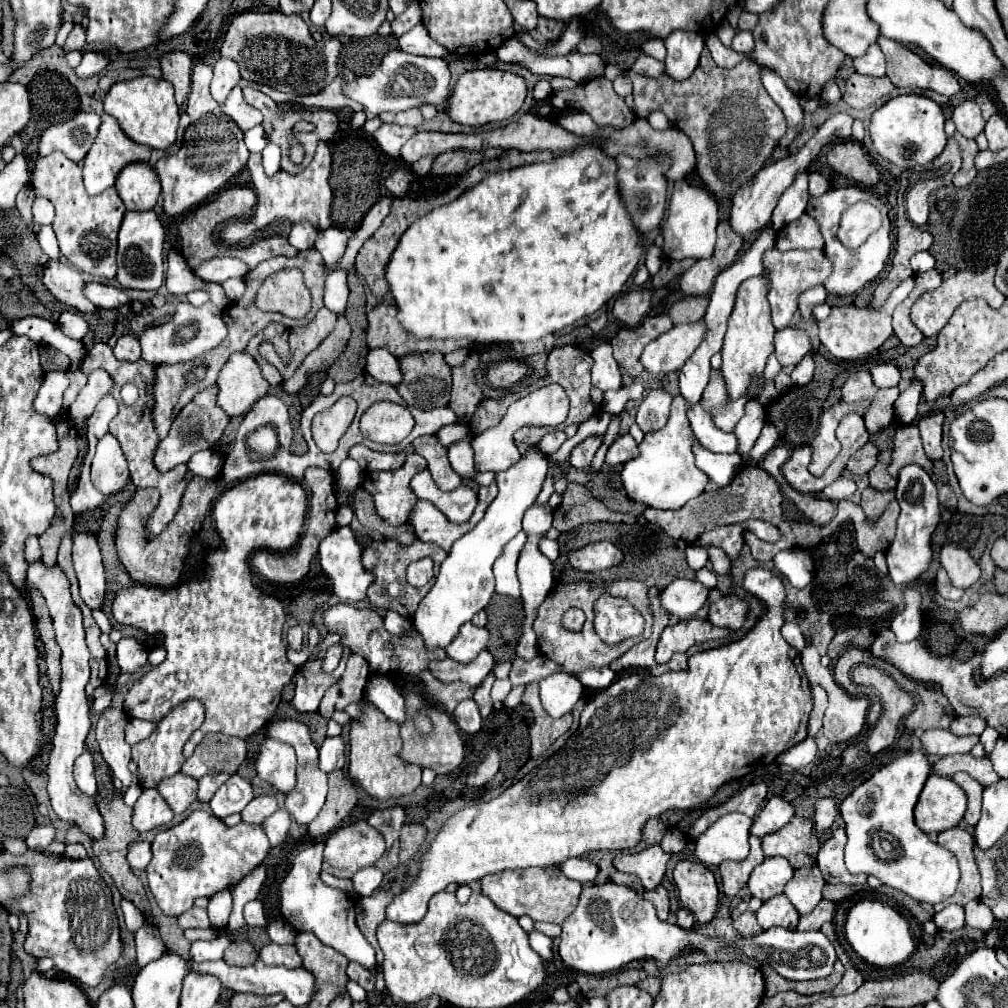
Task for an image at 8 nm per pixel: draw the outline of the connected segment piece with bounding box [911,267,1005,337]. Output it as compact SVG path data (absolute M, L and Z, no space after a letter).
M989 267L989 269L983 271L983 273L973 273L973 271L959 271L959 273L955 273L953 277L945 279L945 281L937 287L937 291L935 291L935 289L933 289L933 291L927 291L927 293L923 293L923 295L915 301L915 305L913 305L913 309L911 309L911 319L913 319L913 323L921 329L921 333L923 333L925 337L935 337L935 335L943 329L943 325L951 319L953 311L955 311L963 301L967 301L967 299L981 297L981 299L985 299L993 309L1001 307L1003 301L1005 301L1005 295L997 291L997 287L993 285L993 279L995 279L995 269L993 269L993 267Z

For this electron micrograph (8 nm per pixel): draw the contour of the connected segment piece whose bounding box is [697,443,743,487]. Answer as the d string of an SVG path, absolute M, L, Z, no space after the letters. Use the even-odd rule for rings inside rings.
M697 443L697 465L719 487L725 487L733 481L737 469L741 469L741 463L743 459L739 453L711 453Z

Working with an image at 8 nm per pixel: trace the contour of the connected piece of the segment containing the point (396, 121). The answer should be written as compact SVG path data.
M409 109L403 113L381 113L379 117L383 119L383 123L393 123L393 125L413 125L413 127L423 125L423 117L419 109Z

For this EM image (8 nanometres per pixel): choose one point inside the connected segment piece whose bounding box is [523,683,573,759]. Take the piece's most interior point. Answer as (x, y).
(544, 730)

